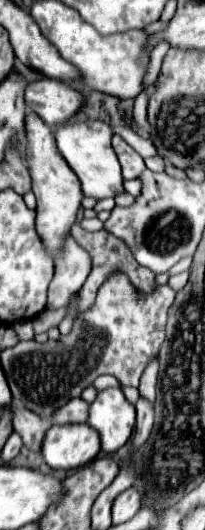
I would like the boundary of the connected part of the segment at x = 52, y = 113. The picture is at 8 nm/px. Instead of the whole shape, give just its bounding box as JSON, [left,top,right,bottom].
[24,78,84,128]

